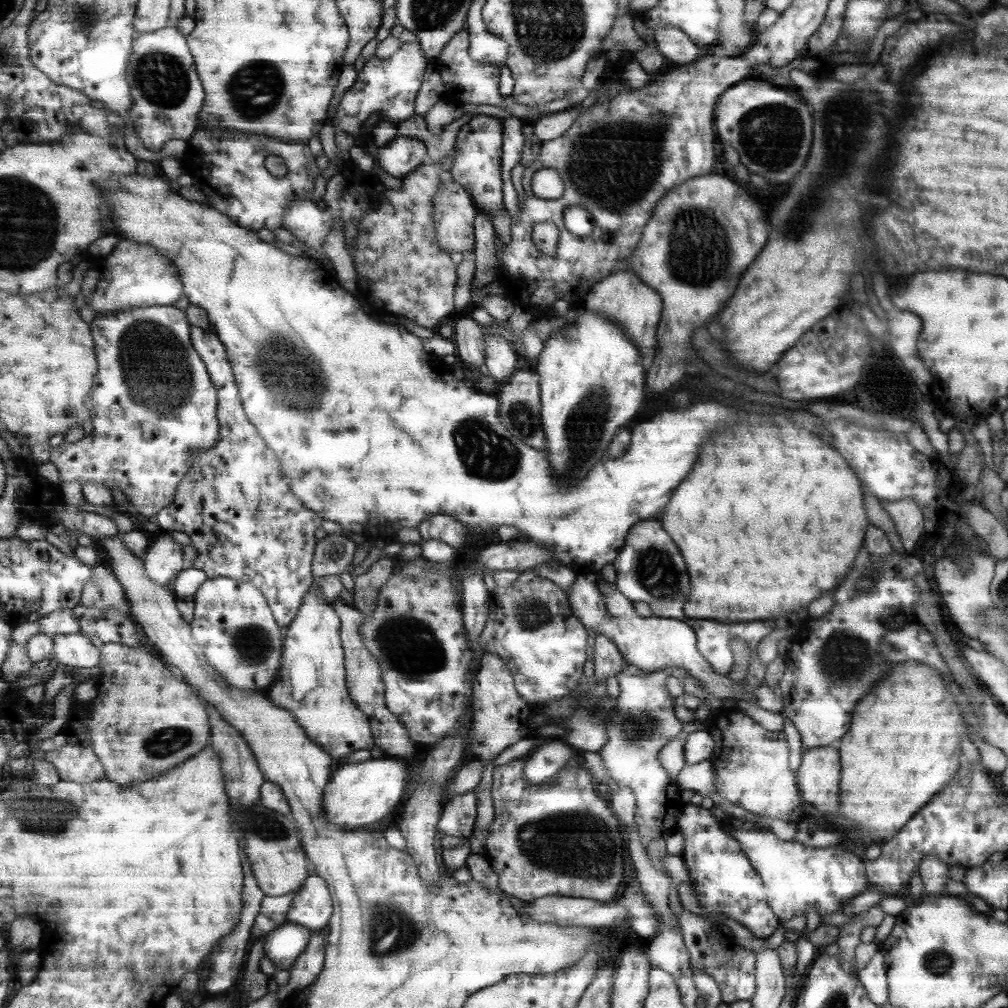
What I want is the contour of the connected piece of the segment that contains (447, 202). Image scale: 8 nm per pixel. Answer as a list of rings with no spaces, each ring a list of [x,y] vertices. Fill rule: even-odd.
[[[448,175],[444,176],[442,185],[434,200],[434,217],[437,228],[437,240],[447,252],[458,251],[465,259],[472,258],[477,239],[475,239],[474,220],[480,210],[474,203],[471,193],[459,183],[452,180]]]

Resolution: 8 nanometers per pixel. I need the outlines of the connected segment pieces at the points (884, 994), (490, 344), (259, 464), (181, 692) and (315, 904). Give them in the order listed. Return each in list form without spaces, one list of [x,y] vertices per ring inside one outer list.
[[[879,949],[869,959],[867,965],[855,972],[859,982],[870,996],[871,1002],[882,1006],[888,1002],[888,986],[886,983],[886,965],[883,953]]]
[[[482,333],[487,341],[486,366],[488,374],[496,379],[497,383],[509,384],[517,370],[518,353],[514,345],[498,335]]]
[[[192,326],[191,330],[193,346],[206,362],[209,375],[218,388],[221,438],[215,447],[201,451],[194,458],[187,476],[178,484],[173,504],[161,510],[153,519],[163,531],[184,532],[191,538],[191,546],[197,552],[192,564],[196,569],[206,572],[210,579],[229,577],[259,587],[279,626],[286,631],[298,616],[303,597],[315,584],[314,558],[318,549],[315,532],[324,524],[323,518],[317,512],[309,510],[292,489],[284,475],[282,460],[268,446],[258,426],[248,417],[234,367],[222,339],[214,330],[203,330],[200,326]]]
[[[109,642],[103,644],[101,650],[99,667],[103,671],[103,677],[98,681],[98,694],[92,701],[87,732],[91,734],[93,750],[104,764],[109,781],[127,786],[133,782],[155,780],[163,772],[177,768],[209,746],[212,726],[207,706],[176,669],[162,658],[153,657],[144,647],[133,648],[123,643]]]
[[[318,874],[311,875],[294,898],[289,922],[318,931],[330,923],[333,915],[334,900],[327,881]]]

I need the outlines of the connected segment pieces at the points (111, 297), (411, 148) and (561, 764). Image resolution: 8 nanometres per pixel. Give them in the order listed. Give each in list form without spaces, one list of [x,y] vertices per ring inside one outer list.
[[[120,240],[104,257],[96,256],[94,266],[83,273],[79,290],[84,296],[85,305],[93,306],[98,316],[103,313],[108,316],[111,312],[129,308],[157,305],[174,307],[174,304],[185,297],[182,278],[169,258],[165,258],[153,246],[131,240]]]
[[[410,132],[401,133],[389,145],[378,148],[377,162],[389,175],[404,181],[417,167],[429,161],[428,146]]]
[[[546,739],[536,748],[529,758],[526,758],[524,771],[525,779],[531,785],[546,785],[557,776],[567,772],[567,762],[580,758],[575,755],[568,744],[552,739]]]

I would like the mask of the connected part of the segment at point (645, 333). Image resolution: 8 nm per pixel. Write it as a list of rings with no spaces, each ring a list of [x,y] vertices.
[[[618,270],[610,274],[593,286],[582,306],[586,310],[597,311],[615,319],[640,348],[644,356],[643,366],[647,370],[653,366],[656,354],[661,351],[658,350],[658,326],[662,321],[664,302],[662,296],[643,282],[635,271]]]

